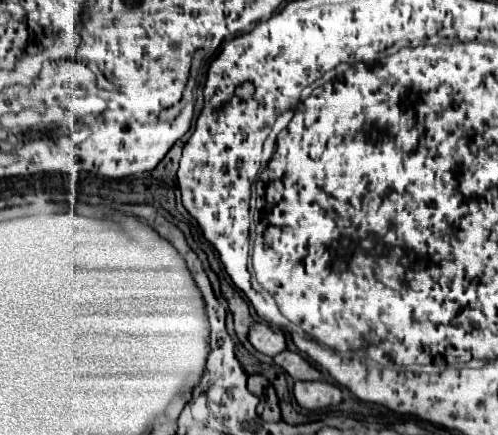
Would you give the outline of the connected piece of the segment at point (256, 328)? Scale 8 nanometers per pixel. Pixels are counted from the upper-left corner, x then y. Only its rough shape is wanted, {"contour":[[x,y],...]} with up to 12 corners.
{"contour":[[253,323],[249,343],[263,355],[285,351],[279,327]]}

